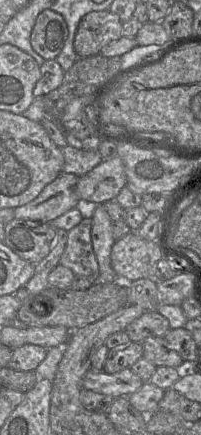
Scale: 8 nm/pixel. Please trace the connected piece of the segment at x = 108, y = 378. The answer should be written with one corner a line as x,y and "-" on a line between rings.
125,368
117,373
89,369
82,379
84,389
93,390
115,398
129,396
144,384
142,378
132,368

